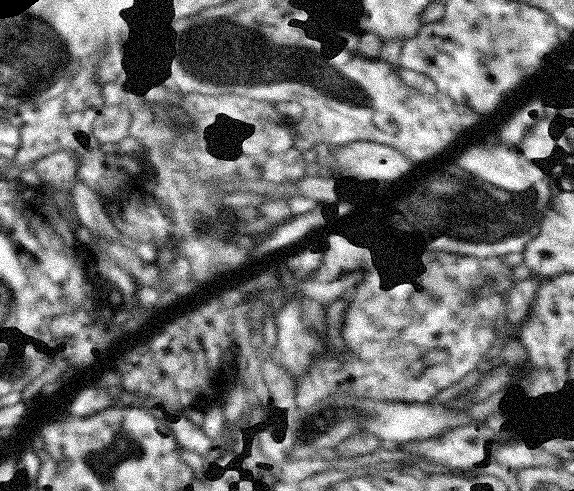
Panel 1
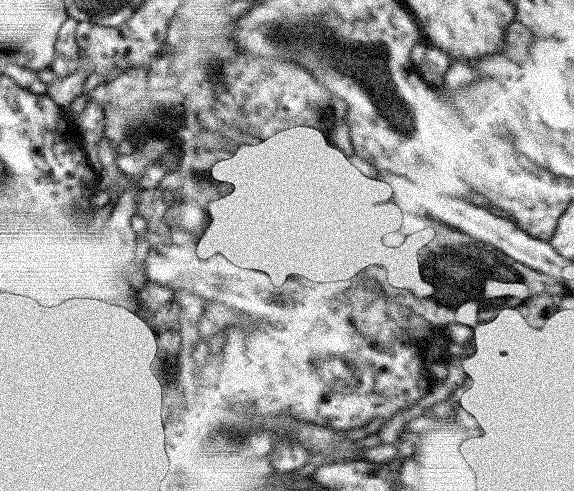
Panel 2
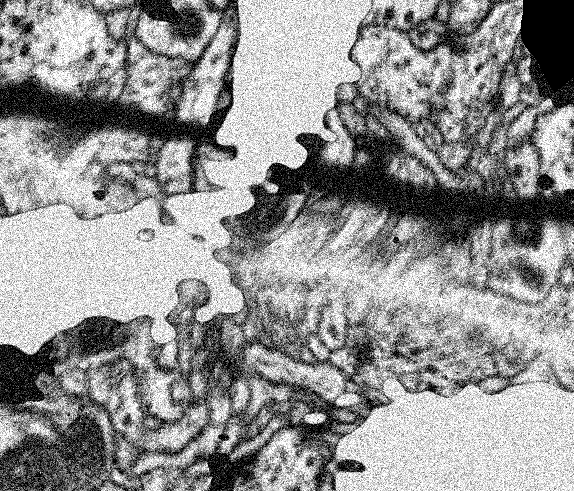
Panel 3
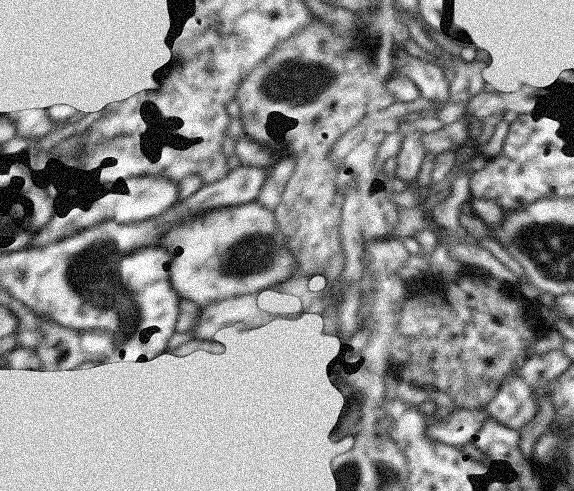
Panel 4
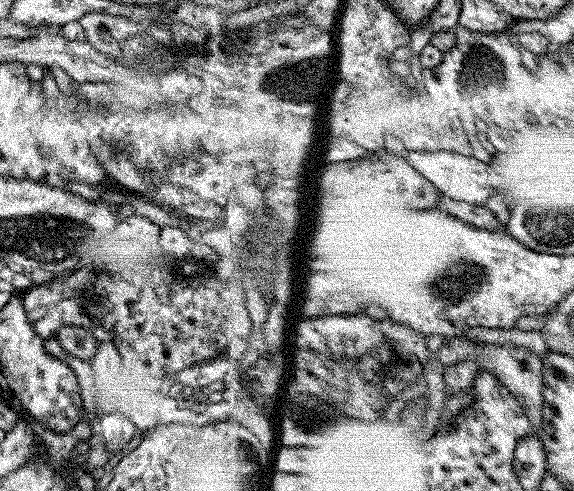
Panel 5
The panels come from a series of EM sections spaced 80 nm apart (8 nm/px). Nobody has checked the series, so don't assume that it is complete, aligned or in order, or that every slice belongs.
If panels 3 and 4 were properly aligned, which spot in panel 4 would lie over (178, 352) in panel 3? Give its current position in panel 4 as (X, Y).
(410, 101)

